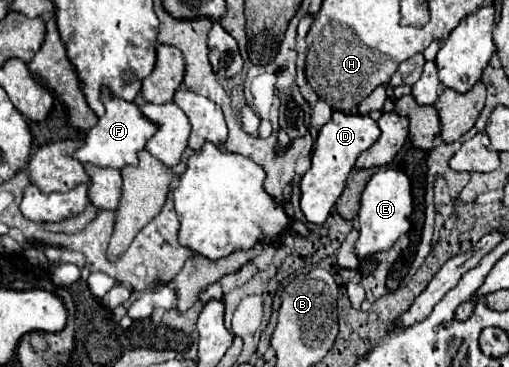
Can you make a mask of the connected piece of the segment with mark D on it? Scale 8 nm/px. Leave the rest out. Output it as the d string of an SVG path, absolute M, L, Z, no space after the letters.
M335 111L333 119L327 125L323 125L311 153L311 167L301 177L301 183L299 183L301 211L309 223L321 225L327 219L335 201L343 193L345 181L355 165L355 159L359 157L361 151L369 149L379 139L379 133L381 131L377 123L369 115L349 115L341 111Z

